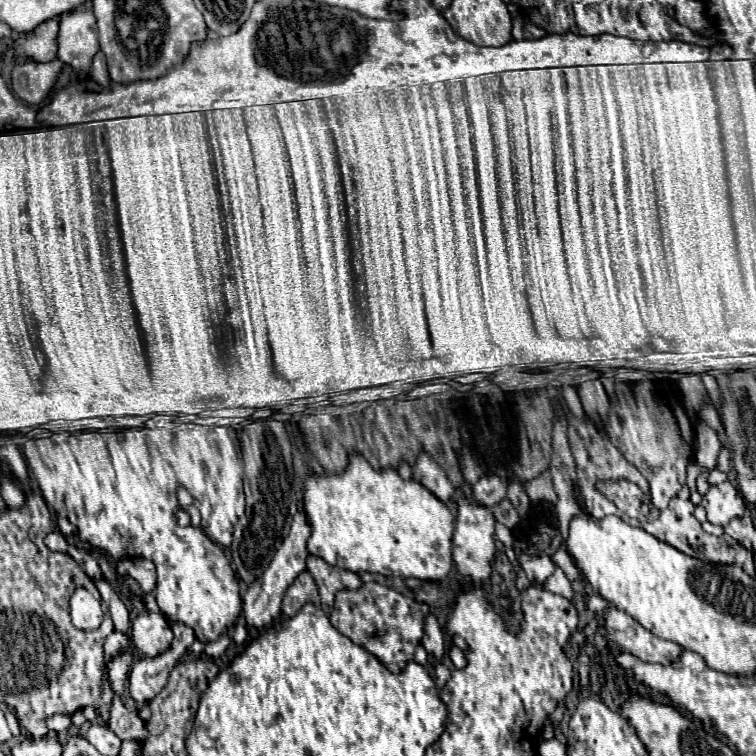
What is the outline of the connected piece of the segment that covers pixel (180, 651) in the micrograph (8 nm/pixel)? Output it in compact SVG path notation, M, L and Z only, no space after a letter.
M172 624L172 632L174 632L174 638L166 652L154 658L134 660L130 668L130 678L128 678L130 682L128 690L130 690L130 696L136 700L136 704L146 704L162 692L164 684L168 682L170 670L178 664L178 660L186 654L186 650L196 640L192 630L184 624Z

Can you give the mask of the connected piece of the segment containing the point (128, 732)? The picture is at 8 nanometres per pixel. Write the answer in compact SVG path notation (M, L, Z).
M116 696L112 700L108 726L120 740L138 740L140 742L140 740L144 740L144 736L148 736L148 732L144 732L144 720L140 720L140 716L136 712L130 712L120 702L120 696Z

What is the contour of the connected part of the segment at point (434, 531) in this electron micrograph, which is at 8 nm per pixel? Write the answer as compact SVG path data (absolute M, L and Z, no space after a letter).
M352 454L348 468L338 476L314 476L304 482L304 510L312 526L308 552L332 566L352 572L378 572L384 576L444 580L452 570L454 514L432 492L414 480L402 480L394 468L374 470L362 456Z

